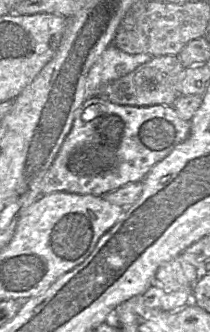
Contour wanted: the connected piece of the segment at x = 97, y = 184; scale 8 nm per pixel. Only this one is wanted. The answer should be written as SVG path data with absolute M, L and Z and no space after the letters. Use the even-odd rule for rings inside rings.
M89 97L75 112L70 132L66 136L53 164L40 184L41 195L67 192L78 195L104 196L129 183L142 182L151 168L168 156L190 133L190 122L182 120L173 106L124 106Z

